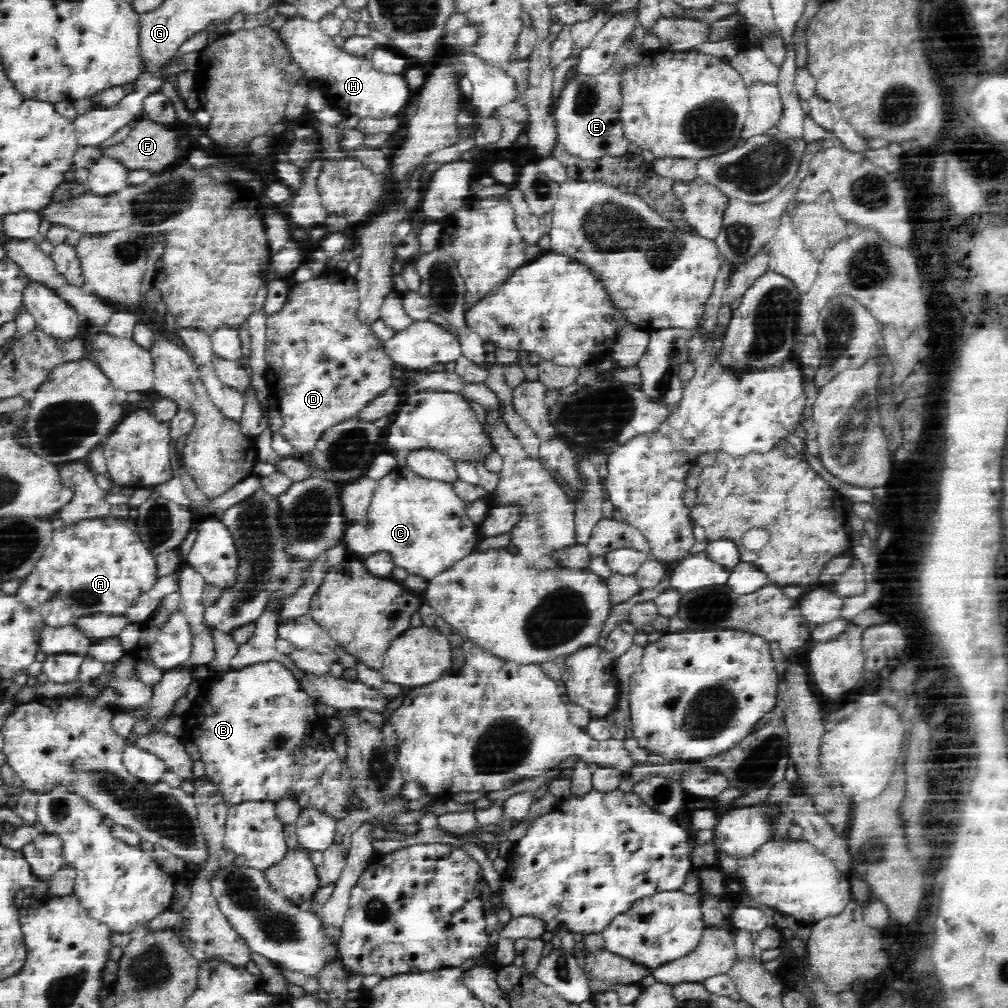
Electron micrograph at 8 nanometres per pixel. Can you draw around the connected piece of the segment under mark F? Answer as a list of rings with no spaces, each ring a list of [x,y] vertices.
[[[144,117],[132,124],[132,130],[125,140],[101,150],[101,156],[119,162],[128,172],[147,170],[150,174],[156,175],[179,163],[176,159],[179,153],[177,146],[178,139],[174,127],[165,126]]]

